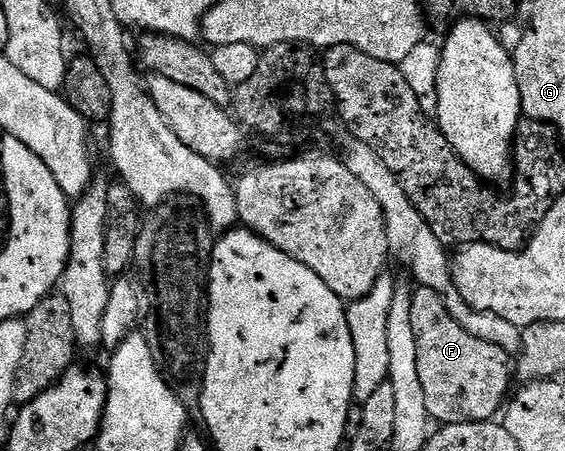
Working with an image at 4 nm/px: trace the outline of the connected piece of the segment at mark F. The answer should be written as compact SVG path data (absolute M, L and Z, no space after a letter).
M417 286L413 290L411 320L415 324L417 333L419 380L423 384L423 397L427 400L427 412L430 419L434 423L447 426L494 421L502 413L510 397L509 381L514 381L515 378L515 366L510 354L503 352L503 348L495 344L487 344L487 340L479 340L471 336L471 332L467 332L467 328L459 325L455 316L451 316L451 312L443 308L443 300L439 300L439 296L431 292L431 288Z

